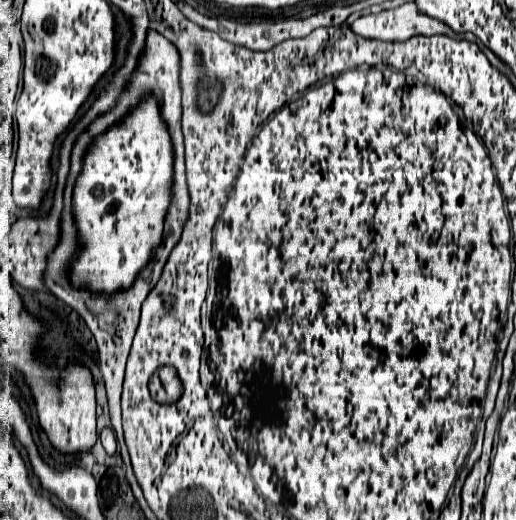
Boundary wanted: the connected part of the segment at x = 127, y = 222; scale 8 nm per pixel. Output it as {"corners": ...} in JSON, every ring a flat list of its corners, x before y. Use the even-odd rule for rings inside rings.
{"corners":[[146,99,140,107,126,117,124,123,114,125,100,135,84,157,84,171,80,173,74,189,74,215,80,231,84,251,72,261,72,283,92,291,104,289,106,293,128,289,138,271,150,261,154,249,162,241,162,223,170,203,172,187,172,143,164,121,160,119,154,99]]}

